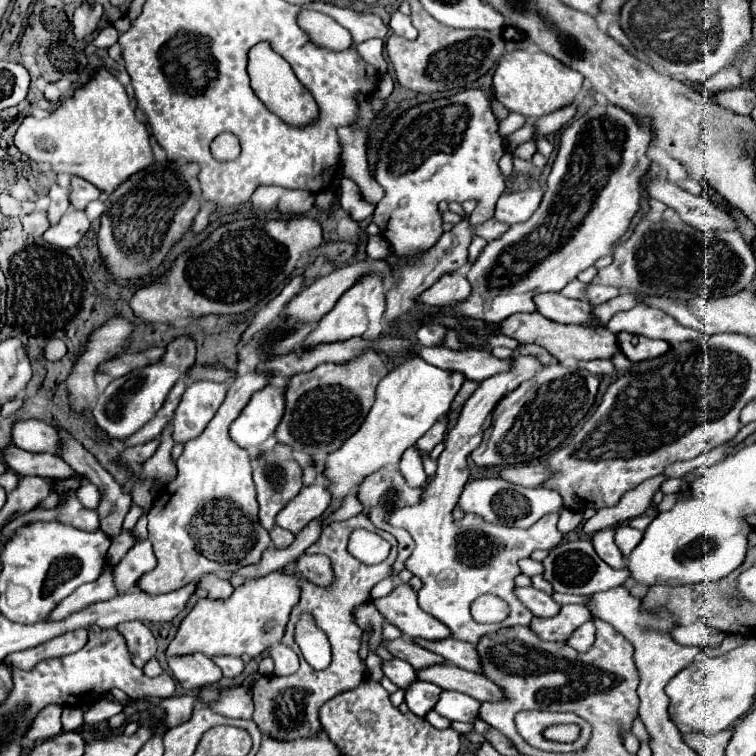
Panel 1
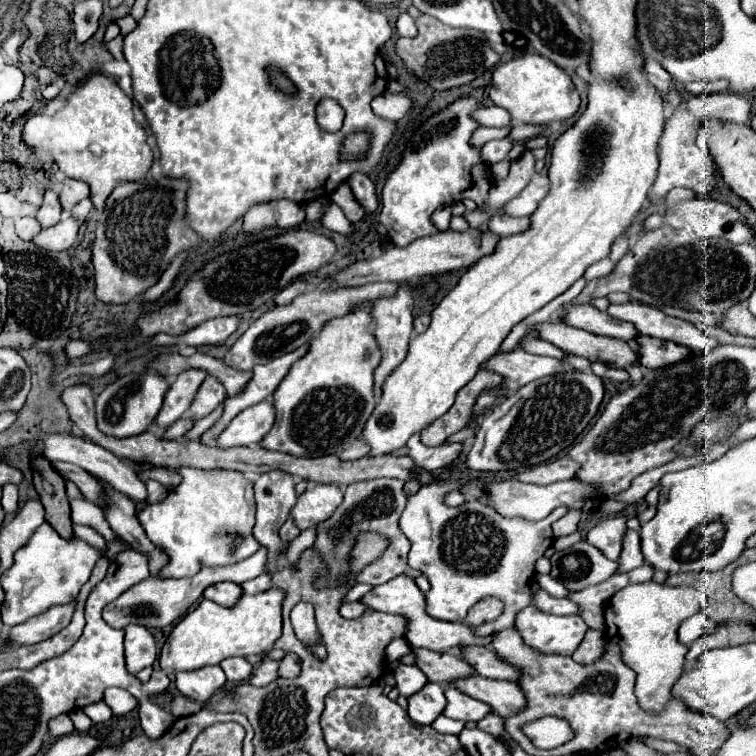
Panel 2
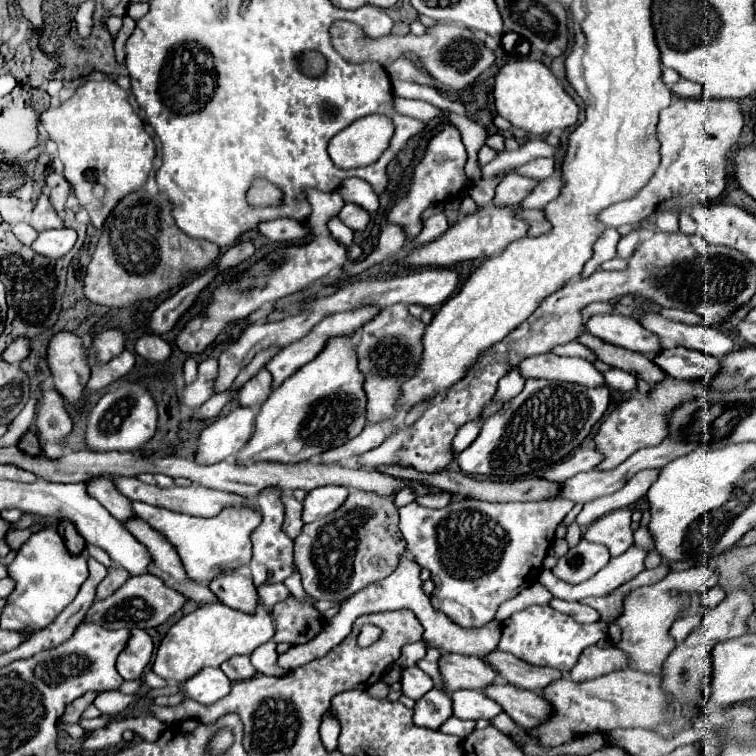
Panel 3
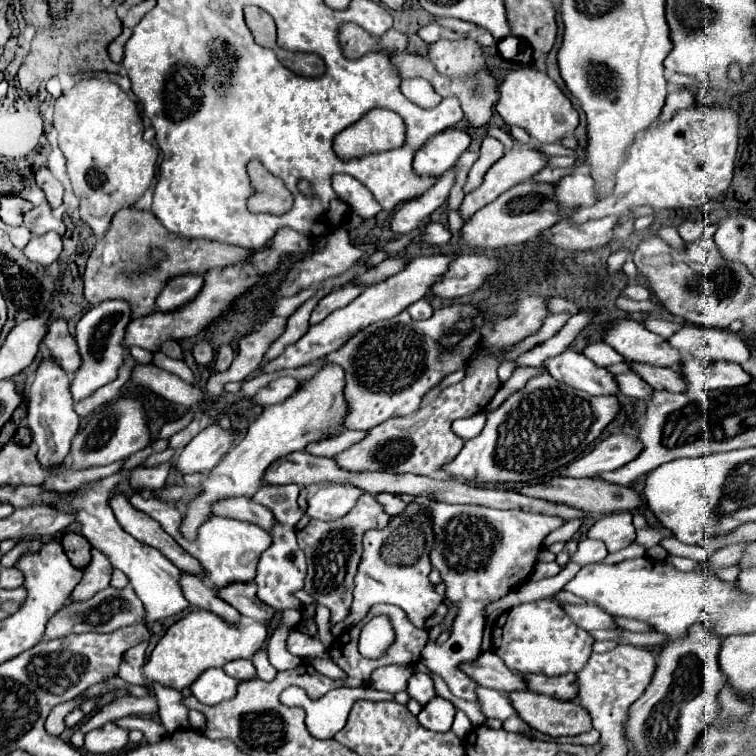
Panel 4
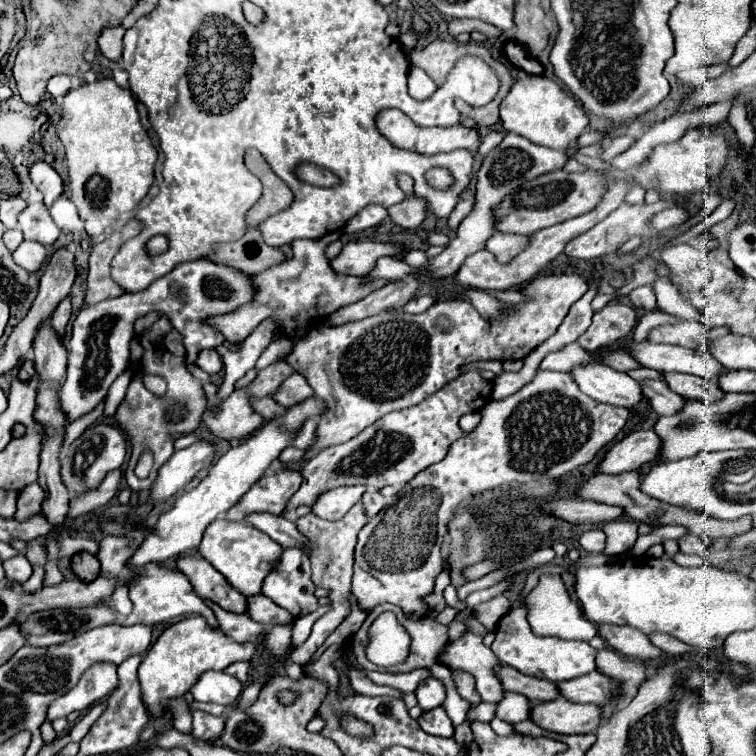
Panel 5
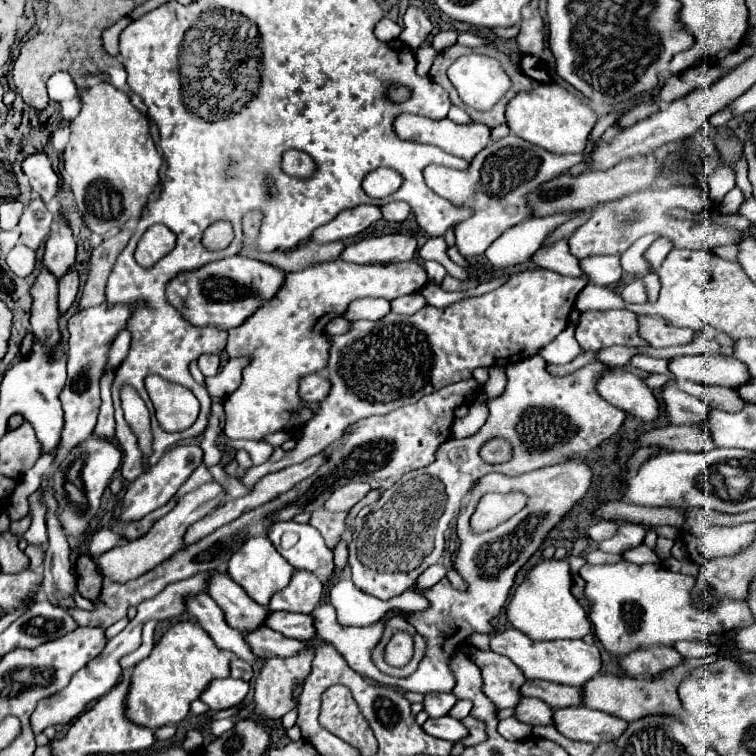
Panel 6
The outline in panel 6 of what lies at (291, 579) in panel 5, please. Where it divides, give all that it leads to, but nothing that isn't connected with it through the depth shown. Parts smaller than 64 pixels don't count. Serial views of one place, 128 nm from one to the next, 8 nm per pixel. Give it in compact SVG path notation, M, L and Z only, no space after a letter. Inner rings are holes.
M296 568L288 588L282 588L272 596L268 610L310 614L318 606L320 598L322 598L322 582L316 580L312 572Z

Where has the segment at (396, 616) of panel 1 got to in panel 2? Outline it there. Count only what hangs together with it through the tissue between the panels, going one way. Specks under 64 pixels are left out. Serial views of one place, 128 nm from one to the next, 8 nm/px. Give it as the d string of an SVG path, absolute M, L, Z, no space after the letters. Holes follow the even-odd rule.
M396 576L394 580L374 586L364 598L362 602L370 608L370 610L378 610L378 612L386 612L386 614L400 614L408 620L408 632L404 634L406 640L410 642L410 646L414 648L428 648L428 650L436 650L436 652L452 652L460 646L472 646L472 644L488 644L488 638L476 638L470 632L470 624L462 624L462 622L442 622L436 620L432 616L426 614L424 610L424 594L420 592L420 588L414 584L412 578L408 576Z

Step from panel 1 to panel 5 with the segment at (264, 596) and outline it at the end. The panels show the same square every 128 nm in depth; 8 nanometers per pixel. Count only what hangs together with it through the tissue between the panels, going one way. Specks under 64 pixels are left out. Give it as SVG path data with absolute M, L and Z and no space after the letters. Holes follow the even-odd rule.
M188 616L162 632L156 644L144 654L138 668L138 678L142 686L142 700L154 716L160 716L170 698L184 696L194 682L206 670L224 670L238 660L250 660L254 654L254 644L236 644L232 638L212 628L204 616Z

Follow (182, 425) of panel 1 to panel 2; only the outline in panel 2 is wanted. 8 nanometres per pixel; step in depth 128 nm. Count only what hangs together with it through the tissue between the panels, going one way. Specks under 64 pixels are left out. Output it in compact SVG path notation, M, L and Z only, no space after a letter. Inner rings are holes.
M206 376L206 380L200 384L188 412L184 414L184 418L190 418L192 422L198 422L202 420L204 416L208 416L210 412L214 412L222 402L224 402L224 386L212 378L212 376Z

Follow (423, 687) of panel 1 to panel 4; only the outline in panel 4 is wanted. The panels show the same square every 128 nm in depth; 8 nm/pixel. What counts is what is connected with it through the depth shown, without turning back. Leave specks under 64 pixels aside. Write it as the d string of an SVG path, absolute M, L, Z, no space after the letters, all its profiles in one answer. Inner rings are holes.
M436 696L432 698L432 702L428 702L426 706L422 706L420 714L418 714L418 722L432 732L448 732L454 720L456 708L452 702Z

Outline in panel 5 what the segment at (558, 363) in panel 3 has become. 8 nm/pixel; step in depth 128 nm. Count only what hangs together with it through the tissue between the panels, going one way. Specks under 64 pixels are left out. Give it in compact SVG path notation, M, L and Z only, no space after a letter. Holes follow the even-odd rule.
M602 364L576 366L568 374L572 376L572 380L576 380L578 388L584 394L604 404L632 408L642 398L640 382L632 380L624 372L616 372Z

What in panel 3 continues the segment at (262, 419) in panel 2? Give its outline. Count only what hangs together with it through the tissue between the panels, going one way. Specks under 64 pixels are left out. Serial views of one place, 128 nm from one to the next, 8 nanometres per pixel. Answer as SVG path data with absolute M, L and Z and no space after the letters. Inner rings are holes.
M236 406L226 416L220 416L214 424L206 426L196 446L196 462L216 464L236 456L252 438L252 430L256 430L256 412L256 408Z

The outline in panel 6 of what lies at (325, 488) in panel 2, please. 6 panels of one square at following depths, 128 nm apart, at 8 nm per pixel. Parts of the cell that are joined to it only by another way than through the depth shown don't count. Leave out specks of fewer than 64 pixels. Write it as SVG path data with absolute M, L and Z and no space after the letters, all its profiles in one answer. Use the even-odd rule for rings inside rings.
M350 482L346 486L336 488L336 492L332 492L332 496L326 500L324 508L330 510L330 512L348 512L368 492L370 492L370 484L366 484L366 482Z

